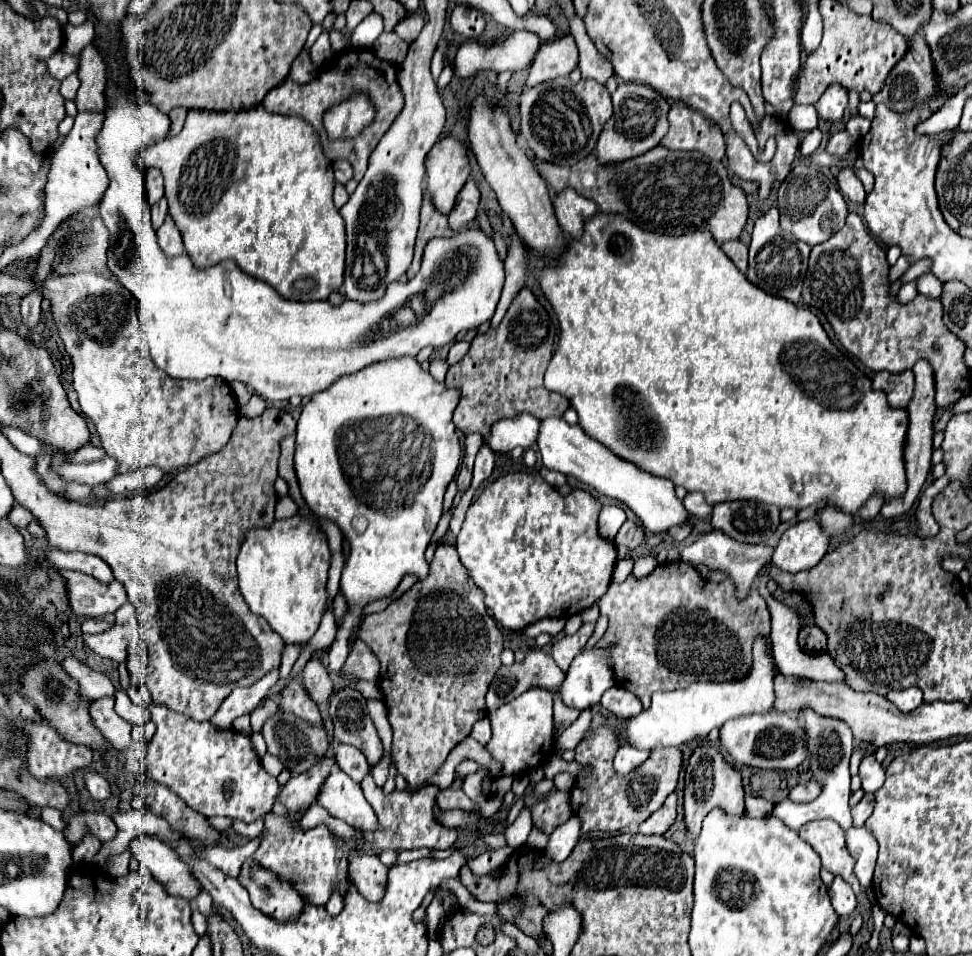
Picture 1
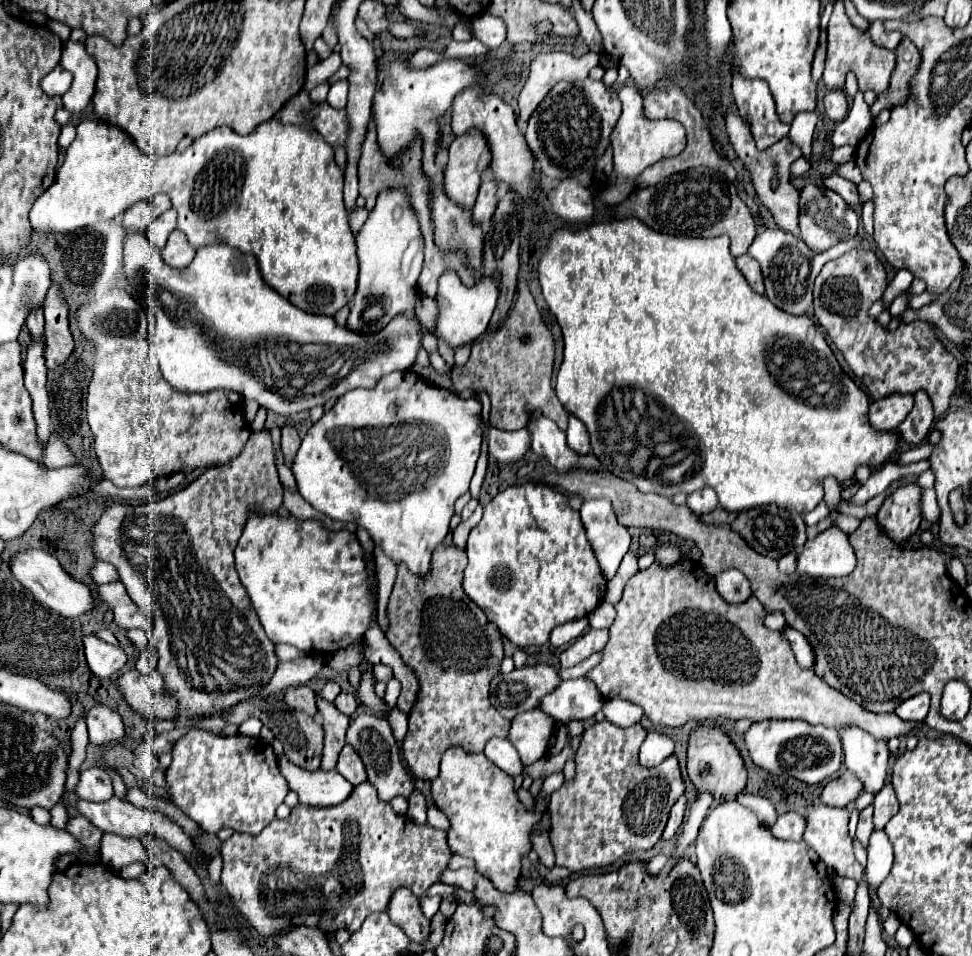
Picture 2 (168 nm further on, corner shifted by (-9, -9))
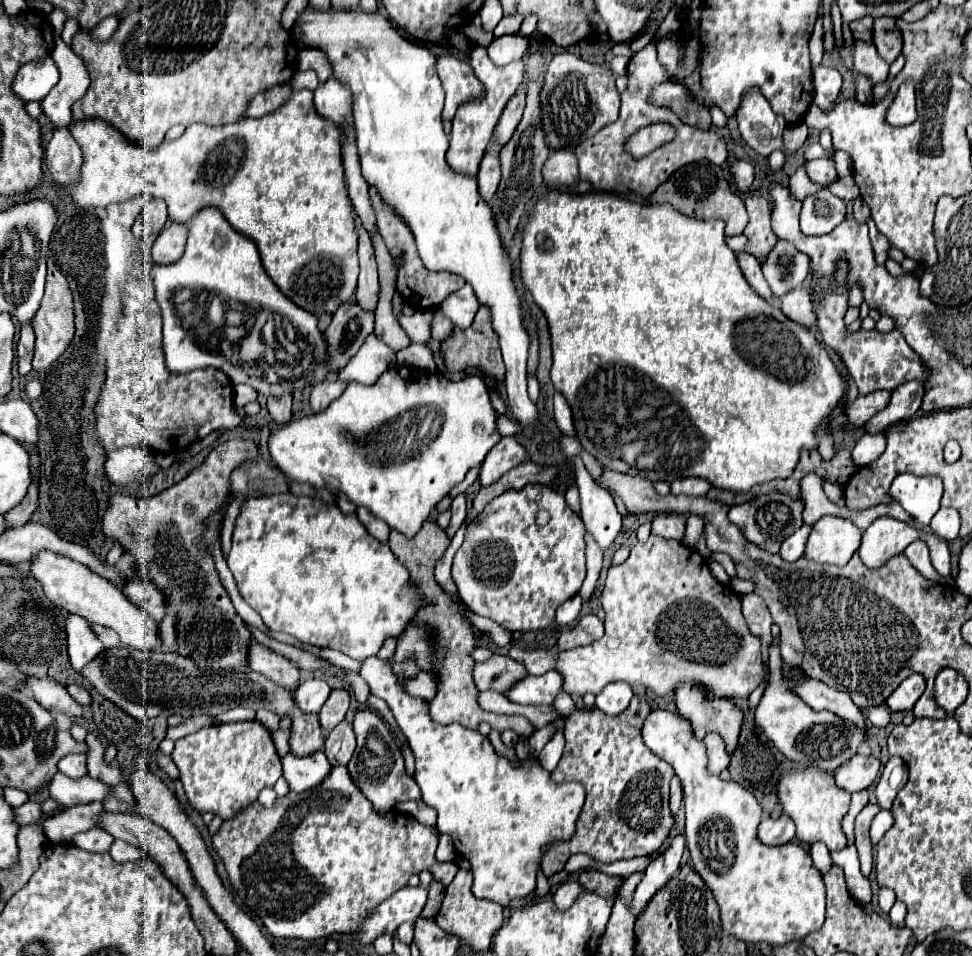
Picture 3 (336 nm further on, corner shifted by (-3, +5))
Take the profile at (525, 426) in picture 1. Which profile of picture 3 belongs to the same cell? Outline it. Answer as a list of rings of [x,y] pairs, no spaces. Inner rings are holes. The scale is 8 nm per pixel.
[[[412,344],[410,348],[404,348],[398,352],[398,364],[402,366],[414,366],[426,372],[436,372],[436,364],[432,358],[432,352],[426,344]]]

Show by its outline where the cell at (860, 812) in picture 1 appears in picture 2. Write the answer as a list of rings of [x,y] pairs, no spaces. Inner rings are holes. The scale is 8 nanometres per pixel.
[[[886,784],[874,798],[874,830],[882,830],[888,820],[898,812],[898,804],[896,804],[896,794],[892,792],[892,786]]]

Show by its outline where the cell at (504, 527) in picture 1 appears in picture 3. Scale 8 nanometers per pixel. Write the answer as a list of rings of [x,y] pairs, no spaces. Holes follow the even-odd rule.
[[[524,486],[522,490],[508,490],[494,498],[494,502],[490,502],[486,510],[468,524],[464,542],[454,558],[452,578],[462,602],[472,612],[494,620],[508,632],[542,630],[554,622],[556,608],[580,590],[586,578],[584,546],[584,524],[566,504],[564,494],[550,486]],[[542,512],[546,514],[546,522],[538,524],[538,514]]]

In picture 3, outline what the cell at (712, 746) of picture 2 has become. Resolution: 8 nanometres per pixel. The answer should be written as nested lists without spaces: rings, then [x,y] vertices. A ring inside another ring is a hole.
[[[690,682],[678,684],[676,690],[674,690],[674,698],[676,698],[678,714],[692,722],[696,738],[702,740],[710,730],[714,730],[714,732],[722,734],[728,752],[734,752],[734,748],[738,744],[738,734],[740,734],[742,718],[744,718],[744,712],[742,712],[740,706],[736,706],[730,698],[714,698],[702,686],[696,686],[696,684],[690,684]]]

